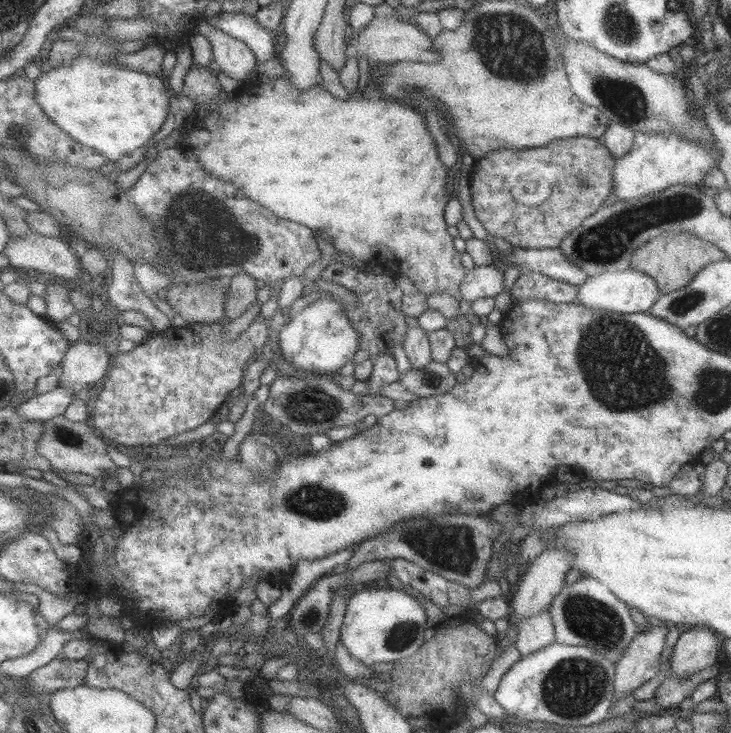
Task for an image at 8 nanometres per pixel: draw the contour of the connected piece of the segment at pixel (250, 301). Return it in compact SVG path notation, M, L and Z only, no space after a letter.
M239 273L233 276L229 284L231 290L227 297L225 305L226 320L227 322L237 321L241 318L253 305L258 304L257 280L247 273Z

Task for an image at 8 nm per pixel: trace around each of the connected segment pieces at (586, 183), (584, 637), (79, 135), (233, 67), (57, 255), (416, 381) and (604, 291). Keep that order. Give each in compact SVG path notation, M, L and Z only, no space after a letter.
M589 137L556 139L542 147L519 148L519 151L503 148L487 152L482 159L474 160L474 168L469 176L475 217L488 234L498 241L507 241L513 247L554 249L565 235L602 207L607 194L613 191L611 172L614 162L615 158L600 140Z
M578 578L569 585L563 585L551 600L548 613L555 633L555 643L589 648L613 665L619 661L638 632L629 615L629 607L594 578Z
M77 57L72 63L42 73L36 80L36 99L49 115L67 134L79 142L99 151L109 161L116 161L129 152L143 148L161 130L169 114L169 97L175 94L167 85L165 77L157 78L145 72L125 69L97 57Z
M207 19L198 22L194 26L194 32L199 32L209 38L214 60L219 64L221 71L235 79L248 81L253 78L258 60L248 44L223 32L217 26L210 26L207 24Z
M38 233L36 235L19 235L12 239L10 236L3 254L8 258L9 264L22 270L31 270L32 268L39 272L47 272L52 276L62 276L65 279L77 278L77 274L81 270L85 274L81 257L79 258L75 254L72 241L65 238L50 237Z
M432 360L421 370L410 368L398 380L409 392L418 397L443 394L455 386L455 373L447 369L443 362Z
M627 267L622 271L609 271L587 277L583 284L577 285L574 303L583 308L598 308L619 314L645 313L658 296L657 284L651 277Z

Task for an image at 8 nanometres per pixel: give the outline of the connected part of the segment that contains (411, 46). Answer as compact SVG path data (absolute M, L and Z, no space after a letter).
M383 2L374 7L374 17L361 27L353 31L347 40L346 58L359 59L366 56L370 63L396 63L397 61L426 62L436 61L438 54L430 48L432 38L429 38L409 19L397 20L394 10Z

